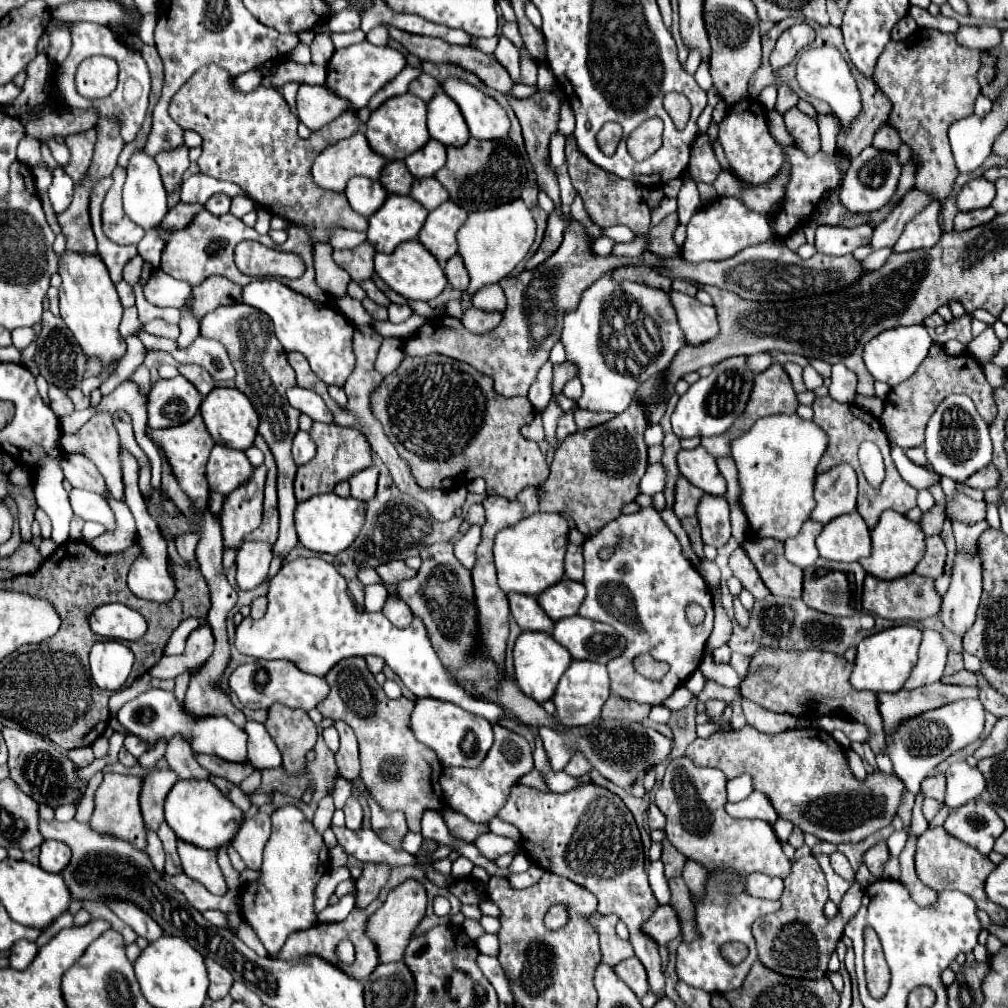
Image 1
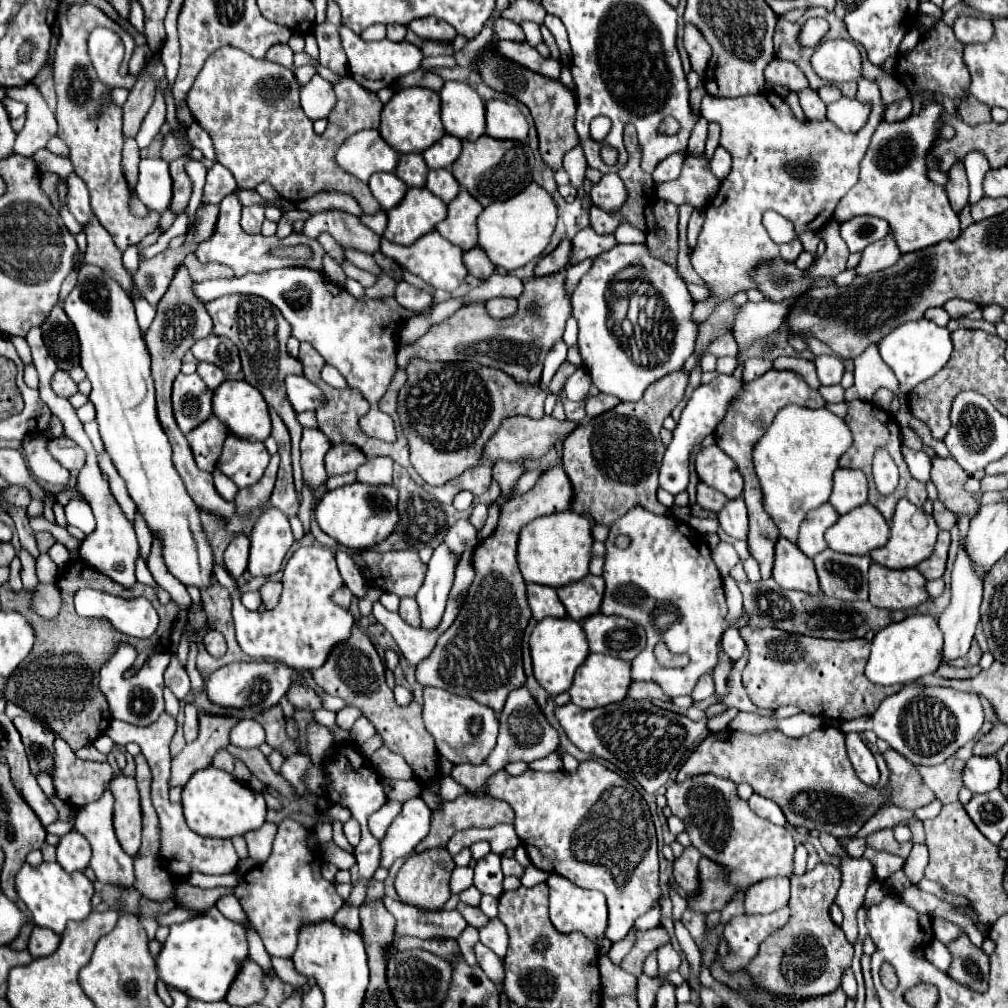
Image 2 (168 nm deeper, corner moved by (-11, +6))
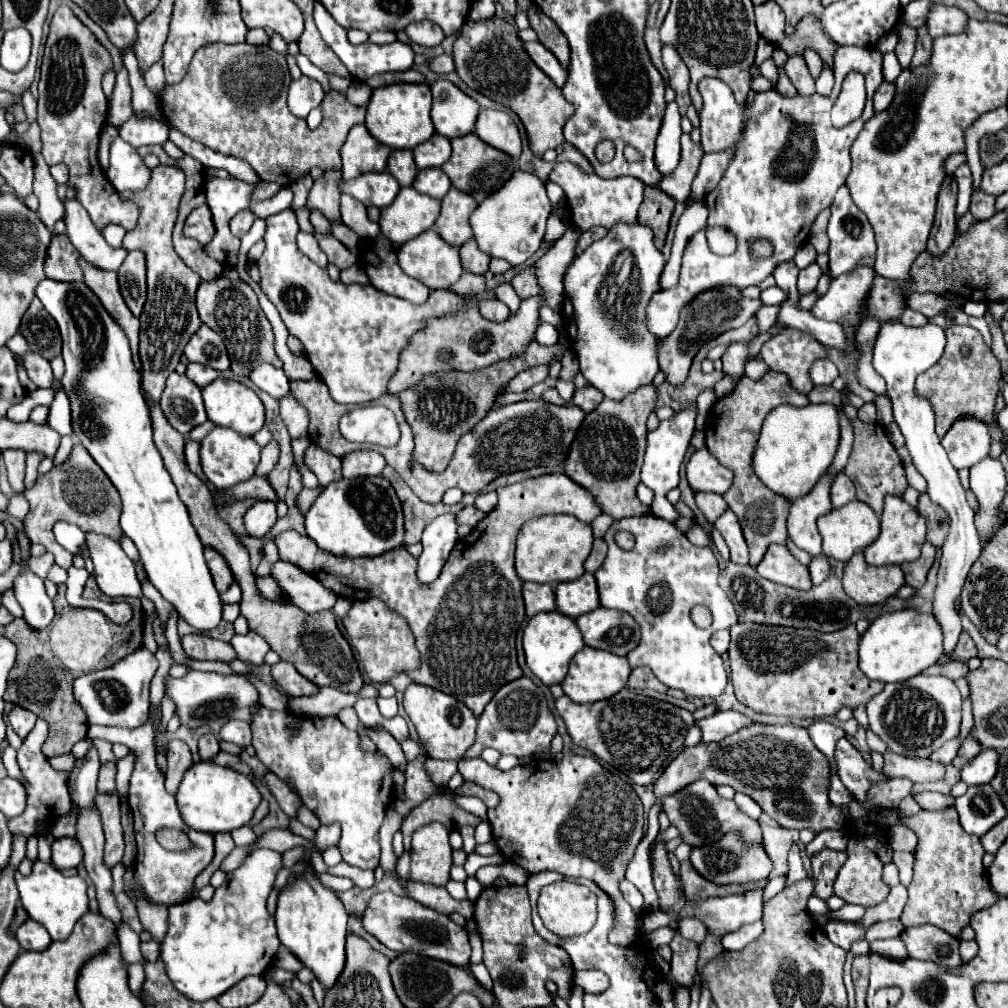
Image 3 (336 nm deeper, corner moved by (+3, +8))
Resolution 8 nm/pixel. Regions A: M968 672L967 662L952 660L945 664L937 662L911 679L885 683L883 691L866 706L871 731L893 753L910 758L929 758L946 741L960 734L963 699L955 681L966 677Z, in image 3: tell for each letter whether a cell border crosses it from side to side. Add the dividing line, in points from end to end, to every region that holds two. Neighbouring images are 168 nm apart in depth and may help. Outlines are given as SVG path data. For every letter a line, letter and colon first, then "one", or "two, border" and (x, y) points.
A: two, border (923, 674), (948, 676), (954, 681)

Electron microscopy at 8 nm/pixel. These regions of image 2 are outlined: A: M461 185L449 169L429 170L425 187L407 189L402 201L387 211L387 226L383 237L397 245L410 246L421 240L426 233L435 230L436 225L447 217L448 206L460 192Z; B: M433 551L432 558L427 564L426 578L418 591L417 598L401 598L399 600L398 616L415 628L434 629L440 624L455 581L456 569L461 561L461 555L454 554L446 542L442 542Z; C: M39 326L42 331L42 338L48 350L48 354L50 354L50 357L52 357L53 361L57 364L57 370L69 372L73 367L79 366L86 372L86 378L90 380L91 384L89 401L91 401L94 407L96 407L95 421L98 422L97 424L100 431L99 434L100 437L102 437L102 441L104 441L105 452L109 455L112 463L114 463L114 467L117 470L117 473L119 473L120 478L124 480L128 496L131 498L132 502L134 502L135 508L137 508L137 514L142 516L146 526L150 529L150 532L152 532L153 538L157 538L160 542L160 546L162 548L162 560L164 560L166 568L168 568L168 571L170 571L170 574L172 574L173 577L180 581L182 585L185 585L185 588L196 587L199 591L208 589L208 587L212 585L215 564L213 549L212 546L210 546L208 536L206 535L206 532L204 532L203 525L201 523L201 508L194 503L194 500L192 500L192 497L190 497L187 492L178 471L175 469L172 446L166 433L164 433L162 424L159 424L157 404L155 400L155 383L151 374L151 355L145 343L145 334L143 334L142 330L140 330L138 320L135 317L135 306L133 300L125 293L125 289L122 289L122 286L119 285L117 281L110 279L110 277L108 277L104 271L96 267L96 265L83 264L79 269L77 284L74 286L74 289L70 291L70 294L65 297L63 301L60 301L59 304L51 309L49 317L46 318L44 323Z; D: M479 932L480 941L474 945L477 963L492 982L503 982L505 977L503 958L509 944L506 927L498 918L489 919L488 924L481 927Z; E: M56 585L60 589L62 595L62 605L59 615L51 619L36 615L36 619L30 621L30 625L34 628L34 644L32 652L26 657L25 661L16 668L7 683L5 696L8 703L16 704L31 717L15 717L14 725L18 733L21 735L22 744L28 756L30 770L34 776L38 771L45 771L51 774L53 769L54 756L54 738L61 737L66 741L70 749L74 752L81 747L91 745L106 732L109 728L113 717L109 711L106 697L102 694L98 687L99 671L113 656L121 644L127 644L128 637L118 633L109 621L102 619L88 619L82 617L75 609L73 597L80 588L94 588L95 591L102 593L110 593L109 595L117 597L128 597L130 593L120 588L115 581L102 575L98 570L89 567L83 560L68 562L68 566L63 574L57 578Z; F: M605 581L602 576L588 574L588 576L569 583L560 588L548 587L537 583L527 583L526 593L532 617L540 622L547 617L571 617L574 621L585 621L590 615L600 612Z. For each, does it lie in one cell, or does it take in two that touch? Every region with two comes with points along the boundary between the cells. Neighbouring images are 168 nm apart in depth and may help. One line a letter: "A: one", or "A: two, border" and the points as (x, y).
A: two, border (425, 188), (436, 196), (447, 203)
B: two, border (417, 598), (419, 613), (421, 627)
C: two, border (60, 303), (61, 308), (75, 329), (79, 342), (79, 365)
D: two, border (479, 942), (481, 941), (502, 958)
E: two, border (31, 717), (46, 724), (57, 736)
F: two, border (557, 588), (557, 597), (567, 615)

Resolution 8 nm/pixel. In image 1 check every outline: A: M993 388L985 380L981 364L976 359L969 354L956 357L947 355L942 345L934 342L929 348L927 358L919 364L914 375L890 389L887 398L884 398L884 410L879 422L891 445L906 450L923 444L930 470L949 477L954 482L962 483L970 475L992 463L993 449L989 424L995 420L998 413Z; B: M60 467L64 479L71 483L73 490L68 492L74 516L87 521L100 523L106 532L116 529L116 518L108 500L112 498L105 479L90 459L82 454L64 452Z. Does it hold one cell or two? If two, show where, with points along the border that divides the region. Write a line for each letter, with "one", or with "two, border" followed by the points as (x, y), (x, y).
A: two, border (988, 424), (966, 394), (949, 394), (928, 419), (923, 443)
B: two, border (73, 488), (76, 487), (94, 492), (107, 500)

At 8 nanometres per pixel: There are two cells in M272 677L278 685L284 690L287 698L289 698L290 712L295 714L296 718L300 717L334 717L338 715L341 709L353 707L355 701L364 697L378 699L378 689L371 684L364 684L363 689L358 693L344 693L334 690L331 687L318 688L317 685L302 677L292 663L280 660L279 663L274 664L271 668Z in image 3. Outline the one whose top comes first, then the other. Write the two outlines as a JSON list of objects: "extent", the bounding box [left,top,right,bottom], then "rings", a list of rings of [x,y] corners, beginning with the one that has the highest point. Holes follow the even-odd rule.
[{"extent":[271,660,318,698],"rings":[[[280,660],[271,669],[274,681],[288,695],[287,698],[304,698],[318,694],[318,686],[302,677],[292,663]]]},{"extent":[289,684,378,717],"rings":[[[364,684],[358,693],[344,693],[331,687],[319,688],[318,694],[304,698],[289,698],[290,712],[300,717],[334,717],[341,709],[353,707],[355,701],[364,697],[378,699],[378,689]]]}]

